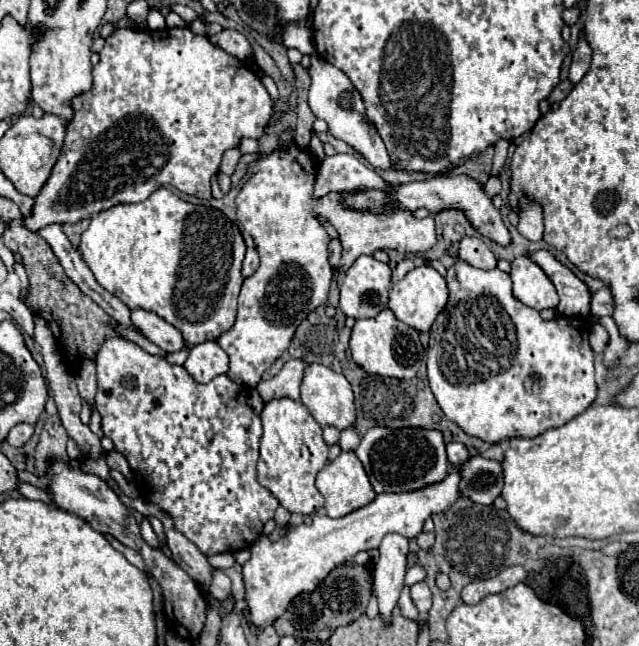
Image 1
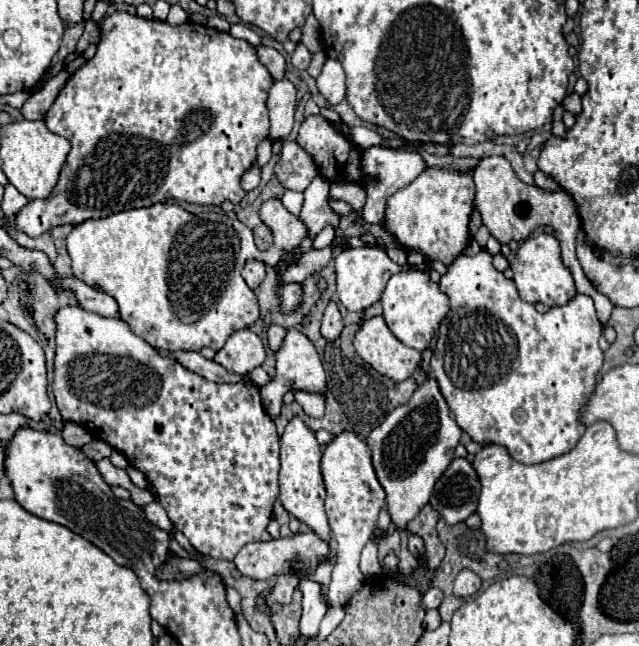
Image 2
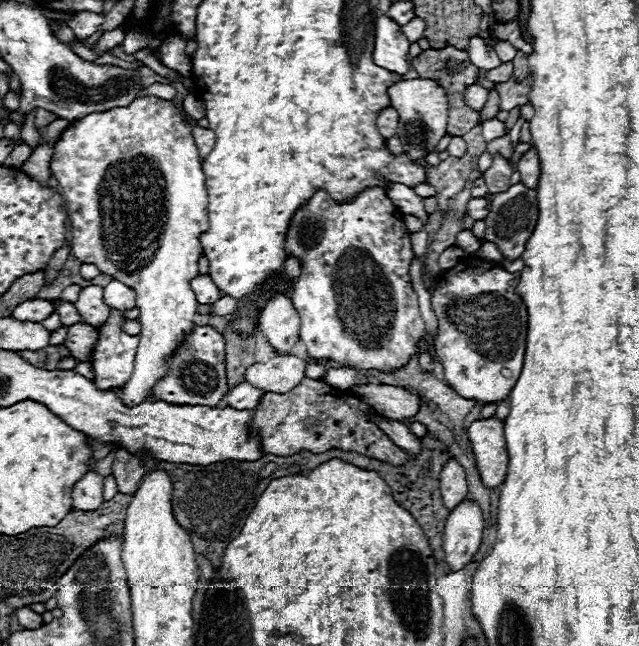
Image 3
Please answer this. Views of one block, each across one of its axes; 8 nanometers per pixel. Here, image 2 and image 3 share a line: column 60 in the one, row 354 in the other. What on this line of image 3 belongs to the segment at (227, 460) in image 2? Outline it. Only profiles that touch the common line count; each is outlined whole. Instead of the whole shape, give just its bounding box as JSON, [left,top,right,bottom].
[286,188,424,372]

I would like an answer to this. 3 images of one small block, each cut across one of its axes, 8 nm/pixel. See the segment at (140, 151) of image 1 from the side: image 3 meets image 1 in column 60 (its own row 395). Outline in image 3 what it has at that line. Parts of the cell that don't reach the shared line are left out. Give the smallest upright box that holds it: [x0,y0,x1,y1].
[152,326,228,406]

